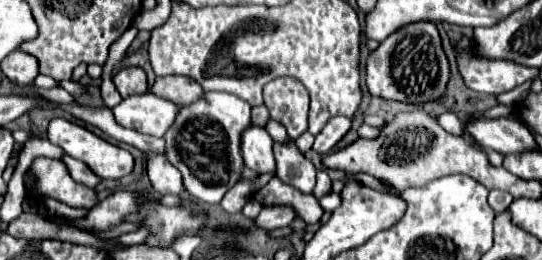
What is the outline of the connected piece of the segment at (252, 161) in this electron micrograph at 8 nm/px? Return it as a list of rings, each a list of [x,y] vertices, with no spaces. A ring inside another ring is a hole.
[[[250,124],[246,132],[242,132],[242,158],[244,164],[260,174],[274,172],[276,160],[272,154],[272,138],[262,126]]]

